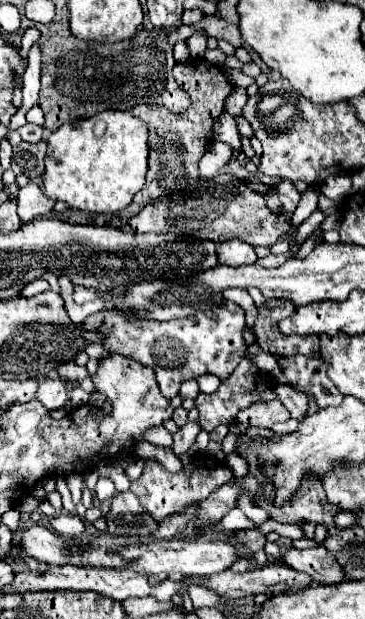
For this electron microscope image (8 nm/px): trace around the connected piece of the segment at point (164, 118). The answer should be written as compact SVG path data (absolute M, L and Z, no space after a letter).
M204 58L176 64L174 78L192 98L192 106L184 114L170 114L168 108L156 104L140 104L132 108L132 114L144 120L150 128L150 170L144 188L134 196L134 202L140 204L188 188L200 178L198 162L212 142L212 124L224 112L226 98L234 90L234 86L226 78L224 68L210 64Z

